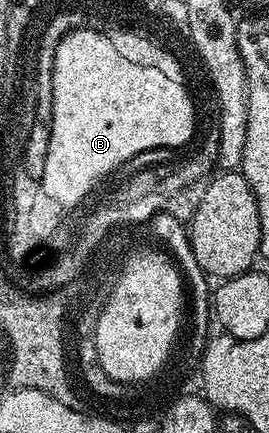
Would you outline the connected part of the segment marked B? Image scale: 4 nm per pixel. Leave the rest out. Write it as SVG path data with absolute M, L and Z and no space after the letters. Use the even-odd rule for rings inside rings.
M96 28L73 29L63 35L55 50L53 71L53 118L47 161L43 167L41 187L62 207L80 206L85 196L112 169L128 166L135 155L152 149L176 151L193 137L193 101L186 86L153 67L131 63L115 49L108 35Z

